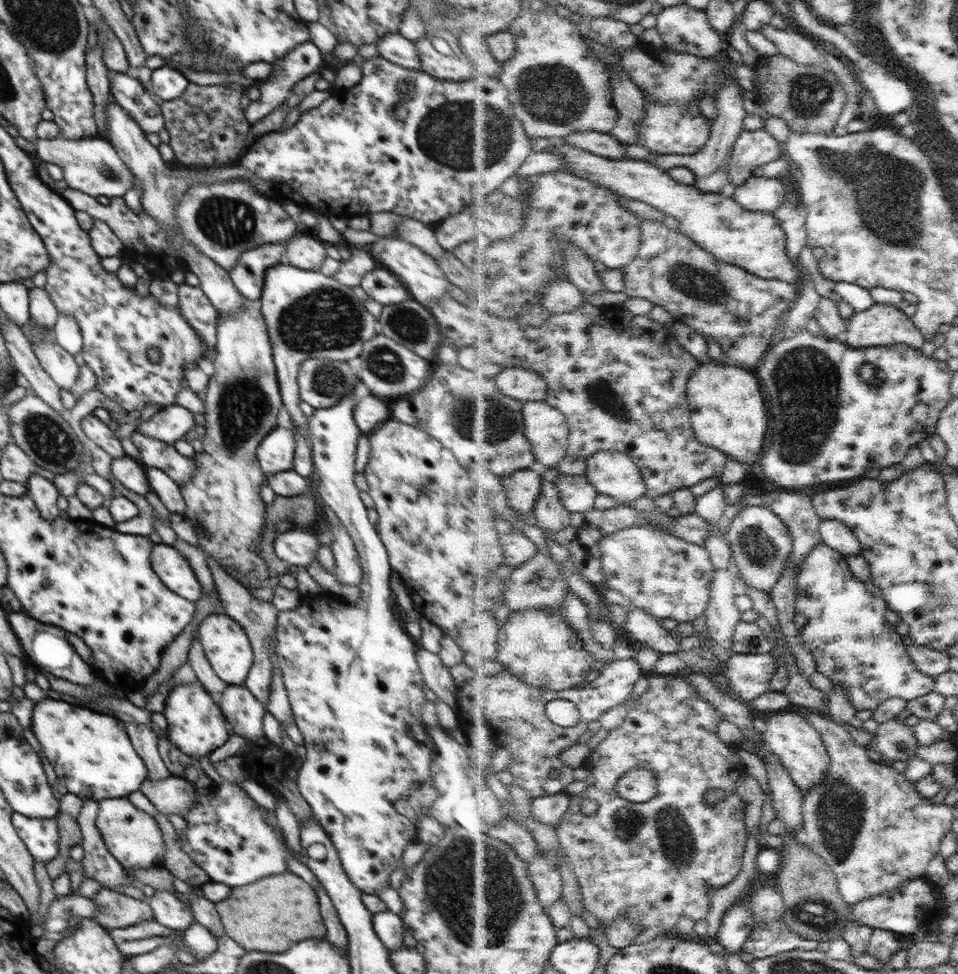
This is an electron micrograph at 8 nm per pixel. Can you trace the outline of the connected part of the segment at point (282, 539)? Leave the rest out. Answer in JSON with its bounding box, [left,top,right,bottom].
[273,527,321,566]

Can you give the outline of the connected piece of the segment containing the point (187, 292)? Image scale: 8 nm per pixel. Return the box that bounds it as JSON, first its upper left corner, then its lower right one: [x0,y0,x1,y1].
[178,285,219,359]

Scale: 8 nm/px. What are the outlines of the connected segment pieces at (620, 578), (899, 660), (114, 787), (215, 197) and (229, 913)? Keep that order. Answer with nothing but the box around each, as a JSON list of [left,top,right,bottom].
[[601,524,717,623],[796,542,934,711],[30,698,148,801],[175,182,303,272],[215,872,327,952]]

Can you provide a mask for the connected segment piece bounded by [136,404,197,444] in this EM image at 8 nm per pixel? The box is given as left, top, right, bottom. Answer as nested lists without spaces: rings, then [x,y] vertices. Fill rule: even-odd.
[[[170,404],[170,406],[160,408],[154,415],[154,419],[144,422],[136,429],[136,432],[174,444],[196,426],[193,412],[180,405]]]

